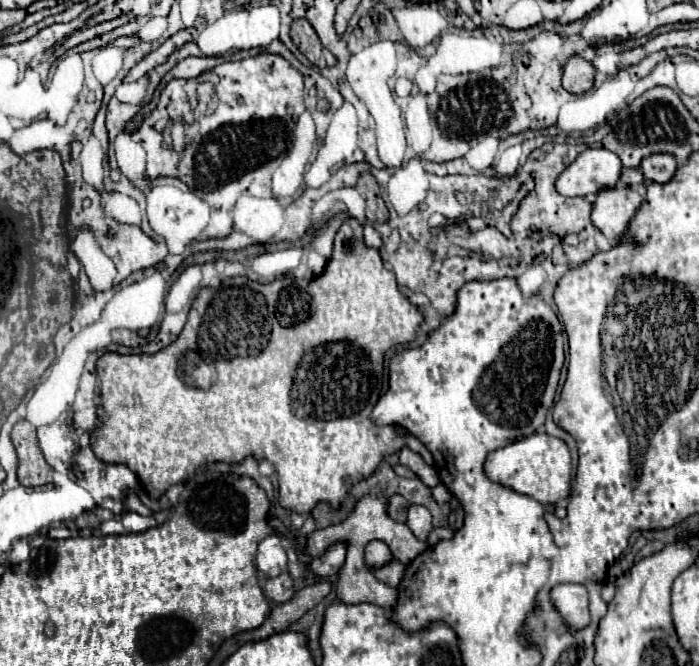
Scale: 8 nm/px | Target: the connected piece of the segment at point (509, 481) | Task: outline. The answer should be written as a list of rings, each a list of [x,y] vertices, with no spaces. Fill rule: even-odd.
[[[531,434],[487,454],[485,476],[517,494],[535,498],[541,504],[557,504],[571,490],[571,454],[561,438],[549,434]]]

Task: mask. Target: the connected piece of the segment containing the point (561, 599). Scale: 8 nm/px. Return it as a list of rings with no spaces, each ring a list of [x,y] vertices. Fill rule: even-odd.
[[[557,584],[551,590],[553,604],[569,622],[569,626],[587,626],[589,624],[589,598],[587,590],[581,584]]]

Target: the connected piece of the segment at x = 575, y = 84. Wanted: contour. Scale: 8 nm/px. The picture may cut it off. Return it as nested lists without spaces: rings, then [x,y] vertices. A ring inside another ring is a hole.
[[[573,56],[563,66],[563,88],[571,94],[583,94],[593,88],[595,68],[581,56]]]

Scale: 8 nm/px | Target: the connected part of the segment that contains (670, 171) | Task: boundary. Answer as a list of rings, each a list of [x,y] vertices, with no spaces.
[[[653,154],[641,162],[641,172],[645,180],[665,184],[675,176],[677,160],[671,154]]]

